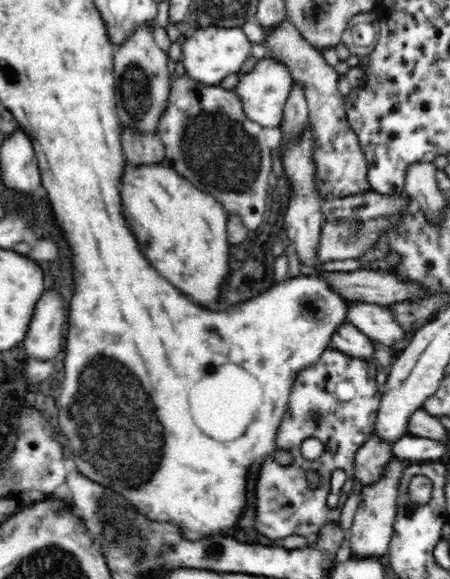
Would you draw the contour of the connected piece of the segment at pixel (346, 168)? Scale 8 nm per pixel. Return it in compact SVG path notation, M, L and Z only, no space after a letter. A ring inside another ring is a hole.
M288 19L274 28L265 29L262 42L268 55L288 67L295 82L303 86L308 106L308 124L313 138L313 160L315 160L315 186L319 196L329 195L344 198L363 194L369 189L367 160L358 142L357 134L349 127L344 98L337 89L339 75L320 50L315 49Z

